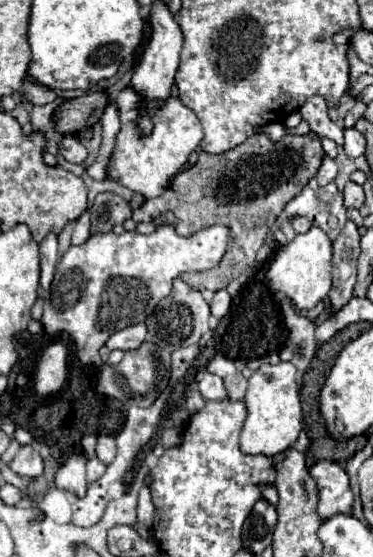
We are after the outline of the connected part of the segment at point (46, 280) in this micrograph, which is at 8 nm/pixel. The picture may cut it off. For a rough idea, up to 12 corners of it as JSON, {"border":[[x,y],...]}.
{"border":[[50,233],[40,243],[40,285],[50,289],[56,261],[58,237]]}

